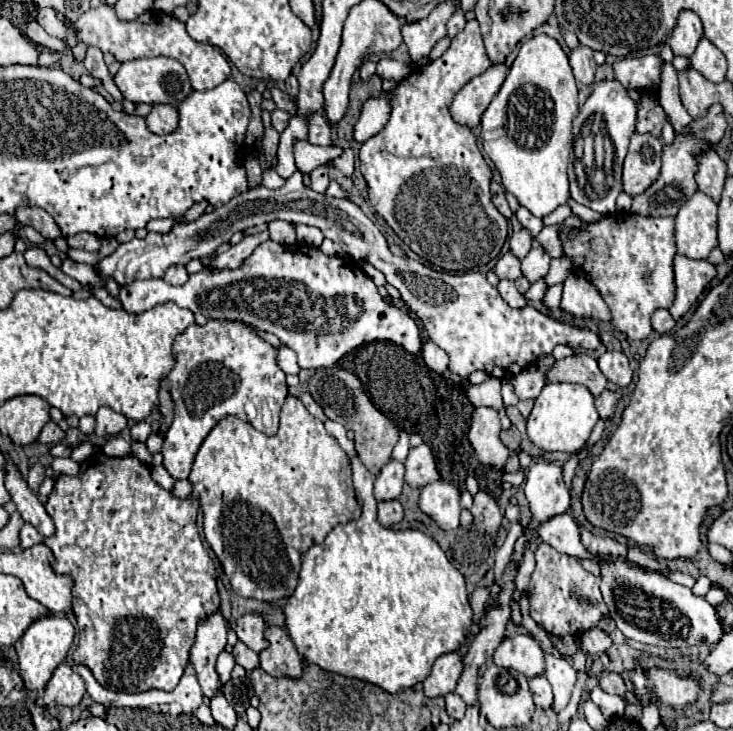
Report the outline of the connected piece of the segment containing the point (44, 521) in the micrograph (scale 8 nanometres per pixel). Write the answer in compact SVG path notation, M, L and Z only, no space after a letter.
M13 462L7 464L7 478L5 478L5 486L11 494L11 500L15 502L17 510L21 512L23 520L33 524L37 528L37 532L45 538L55 534L55 526L51 516L47 514L45 506L39 502L39 498L27 488L27 482L21 478L17 466Z

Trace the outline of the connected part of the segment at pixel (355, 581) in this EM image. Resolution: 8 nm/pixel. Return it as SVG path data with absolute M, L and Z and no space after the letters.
M325 420L325 428L351 458L353 486L357 499L363 503L362 514L355 522L335 526L323 544L311 546L303 556L299 586L283 606L287 632L307 662L329 672L367 680L395 694L399 690L411 688L417 682L423 682L439 656L459 650L469 636L475 636L483 628L483 624L473 622L473 610L463 574L447 560L445 552L431 536L419 530L391 530L379 526L375 520L375 476L357 458L353 440L347 438L345 426Z

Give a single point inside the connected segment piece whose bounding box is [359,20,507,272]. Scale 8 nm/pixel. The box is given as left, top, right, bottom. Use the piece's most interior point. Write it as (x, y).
(426, 178)

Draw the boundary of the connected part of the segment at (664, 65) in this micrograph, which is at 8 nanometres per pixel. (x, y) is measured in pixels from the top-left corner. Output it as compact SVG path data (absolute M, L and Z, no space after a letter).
M661 62L661 84L657 96L659 102L663 104L665 114L671 118L673 128L683 128L683 124L689 124L693 120L681 104L679 90L677 90L677 70L671 62Z

